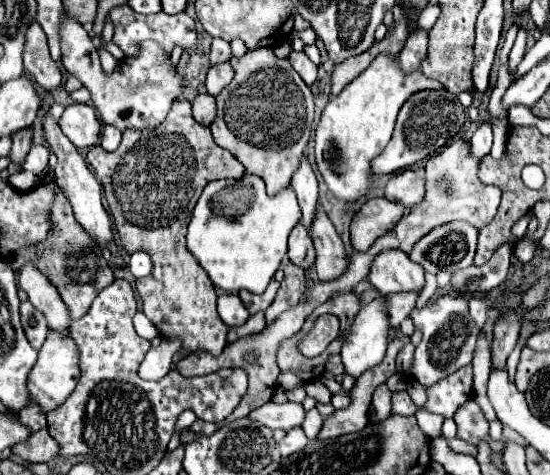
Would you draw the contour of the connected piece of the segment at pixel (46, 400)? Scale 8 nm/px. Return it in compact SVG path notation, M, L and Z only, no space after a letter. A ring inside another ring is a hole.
M50 330L48 332L48 338L38 354L38 362L36 362L34 370L30 372L30 400L38 402L44 412L62 404L66 400L66 396L76 388L76 384L80 380L80 362L78 362L80 358L78 356L80 356L78 346L76 346L74 338L70 336L70 330L66 330L66 332Z

